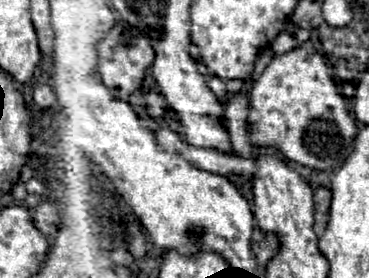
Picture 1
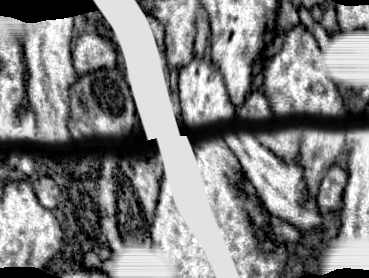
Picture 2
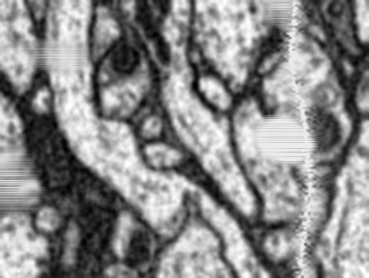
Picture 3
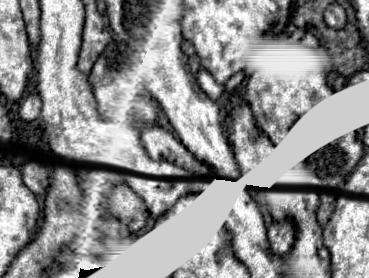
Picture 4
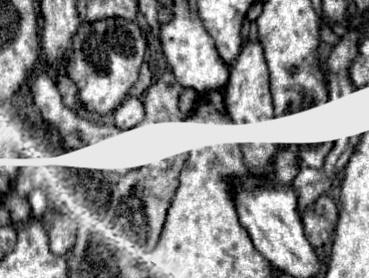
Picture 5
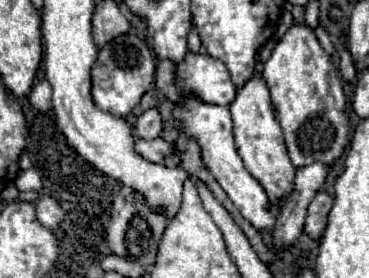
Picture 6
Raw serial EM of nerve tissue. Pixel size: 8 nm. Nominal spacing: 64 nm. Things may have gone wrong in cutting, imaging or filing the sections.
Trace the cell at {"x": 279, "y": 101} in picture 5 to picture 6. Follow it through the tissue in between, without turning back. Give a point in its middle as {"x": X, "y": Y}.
{"x": 308, "y": 101}

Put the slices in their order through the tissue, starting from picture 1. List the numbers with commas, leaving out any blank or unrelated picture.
1, 4, 3, 6, 2, 5

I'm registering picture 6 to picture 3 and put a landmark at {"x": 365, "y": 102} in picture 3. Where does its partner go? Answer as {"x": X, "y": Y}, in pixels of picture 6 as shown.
{"x": 365, "y": 109}

